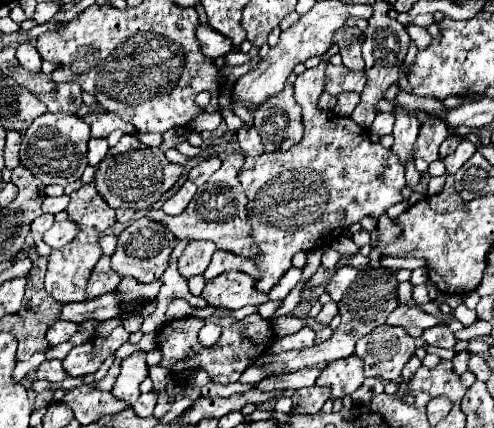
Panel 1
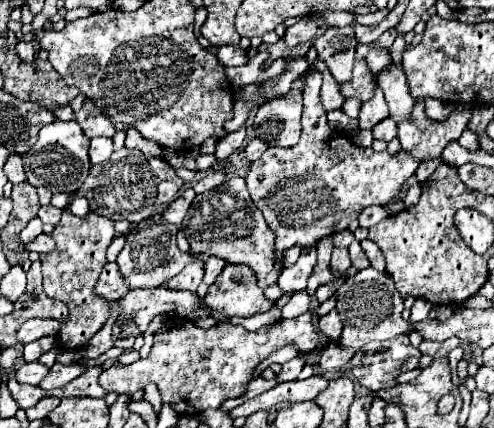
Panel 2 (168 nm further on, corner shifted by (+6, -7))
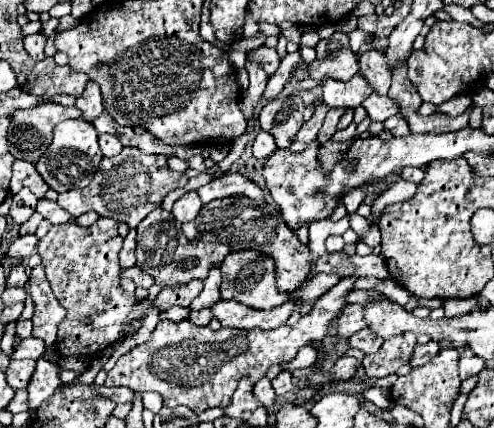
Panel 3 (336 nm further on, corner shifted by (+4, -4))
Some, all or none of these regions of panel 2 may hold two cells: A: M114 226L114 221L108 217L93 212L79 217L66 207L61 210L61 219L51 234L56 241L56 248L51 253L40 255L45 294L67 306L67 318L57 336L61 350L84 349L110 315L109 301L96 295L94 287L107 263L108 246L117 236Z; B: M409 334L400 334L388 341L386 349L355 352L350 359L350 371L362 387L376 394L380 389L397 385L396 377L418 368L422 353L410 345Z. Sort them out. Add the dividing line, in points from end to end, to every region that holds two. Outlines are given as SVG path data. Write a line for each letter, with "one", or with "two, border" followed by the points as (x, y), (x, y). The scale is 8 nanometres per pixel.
A: one
B: one

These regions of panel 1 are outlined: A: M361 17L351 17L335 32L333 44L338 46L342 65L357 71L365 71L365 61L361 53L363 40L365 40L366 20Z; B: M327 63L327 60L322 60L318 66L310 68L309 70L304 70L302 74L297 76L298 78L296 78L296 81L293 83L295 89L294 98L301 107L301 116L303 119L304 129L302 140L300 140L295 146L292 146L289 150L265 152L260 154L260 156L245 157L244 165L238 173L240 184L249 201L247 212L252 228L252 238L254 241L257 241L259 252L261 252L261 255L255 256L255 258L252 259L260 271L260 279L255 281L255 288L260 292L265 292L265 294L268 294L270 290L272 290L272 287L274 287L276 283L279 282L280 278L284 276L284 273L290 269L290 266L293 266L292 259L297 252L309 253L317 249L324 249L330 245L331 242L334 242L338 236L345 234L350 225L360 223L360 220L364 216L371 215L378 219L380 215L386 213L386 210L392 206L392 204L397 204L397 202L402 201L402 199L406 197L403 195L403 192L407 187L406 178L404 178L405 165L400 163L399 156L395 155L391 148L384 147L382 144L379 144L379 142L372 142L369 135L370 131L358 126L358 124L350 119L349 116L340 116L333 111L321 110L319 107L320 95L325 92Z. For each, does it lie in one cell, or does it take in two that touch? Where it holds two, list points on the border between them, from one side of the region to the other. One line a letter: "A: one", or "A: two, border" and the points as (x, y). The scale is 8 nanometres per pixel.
A: one
B: one

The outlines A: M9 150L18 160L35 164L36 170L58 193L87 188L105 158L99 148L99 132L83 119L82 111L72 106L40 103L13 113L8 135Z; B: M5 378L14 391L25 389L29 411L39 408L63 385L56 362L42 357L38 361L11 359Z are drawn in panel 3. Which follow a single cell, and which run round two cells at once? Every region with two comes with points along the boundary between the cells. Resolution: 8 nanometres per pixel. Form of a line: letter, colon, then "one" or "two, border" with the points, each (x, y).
A: two, border (82, 119), (69, 118), (61, 121), (53, 129), (52, 139), (35, 165)
B: two, border (36, 361), (31, 375), (25, 388)

